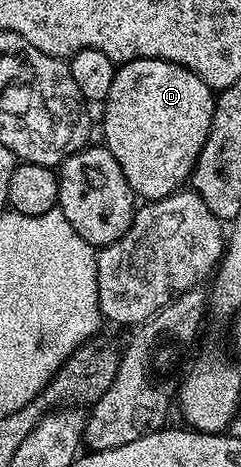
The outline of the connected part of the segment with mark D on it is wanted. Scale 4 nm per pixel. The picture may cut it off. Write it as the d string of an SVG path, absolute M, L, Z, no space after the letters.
M136 59L117 67L115 81L111 81L111 93L103 100L105 107L105 139L103 145L119 161L123 177L127 177L134 196L152 201L166 199L182 190L190 182L193 167L207 141L211 129L215 92L191 69L162 59Z

